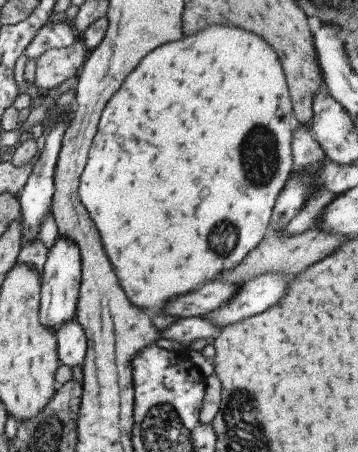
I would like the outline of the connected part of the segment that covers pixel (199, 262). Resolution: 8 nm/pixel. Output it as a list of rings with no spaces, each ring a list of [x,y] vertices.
[[[221,24],[208,25],[208,28],[192,36],[184,36],[182,40],[156,48],[134,68],[134,72],[113,93],[102,111],[78,189],[80,200],[98,229],[120,286],[133,305],[150,312],[152,316],[163,313],[165,302],[193,291],[200,283],[218,278],[224,270],[238,266],[262,242],[277,196],[293,170],[291,142],[297,124],[287,78],[278,55],[261,36],[246,29]]]

